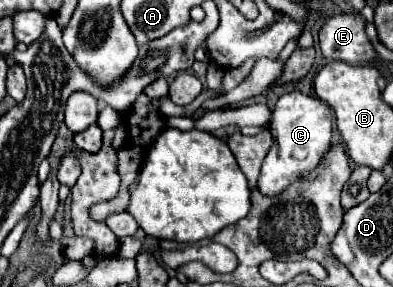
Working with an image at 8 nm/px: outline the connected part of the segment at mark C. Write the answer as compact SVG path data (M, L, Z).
M290 91L282 95L274 107L270 133L274 141L262 163L258 191L266 197L276 197L294 181L304 179L312 169L316 169L328 153L332 145L332 109L312 95Z

